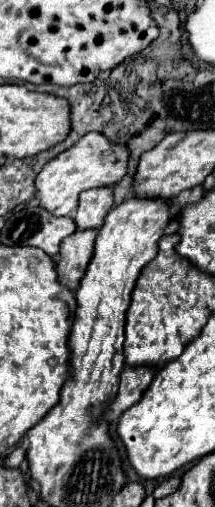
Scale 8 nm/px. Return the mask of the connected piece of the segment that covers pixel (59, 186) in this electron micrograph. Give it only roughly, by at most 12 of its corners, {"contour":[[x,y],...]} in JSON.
{"contour":[[88,132],[36,176],[40,206],[76,210],[82,190],[126,174],[128,150]]}

